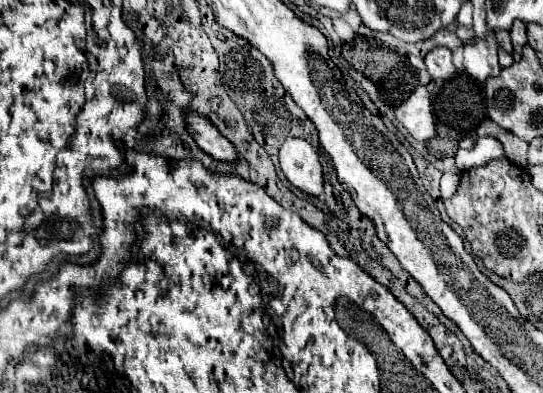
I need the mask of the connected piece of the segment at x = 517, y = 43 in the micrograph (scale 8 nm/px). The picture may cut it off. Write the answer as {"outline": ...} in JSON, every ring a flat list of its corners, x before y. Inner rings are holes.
{"outline":[[515,21,515,23,513,23,513,29,511,29,511,41,513,41,515,51,521,53,523,45,527,43,527,29,525,29,525,23,523,23,523,21]]}

